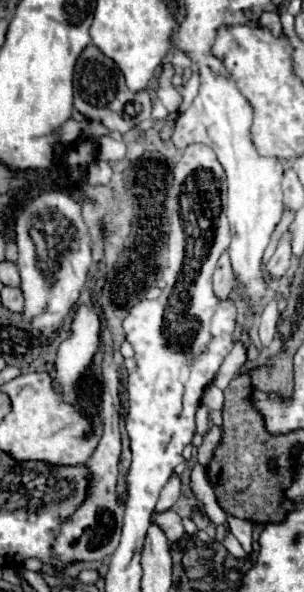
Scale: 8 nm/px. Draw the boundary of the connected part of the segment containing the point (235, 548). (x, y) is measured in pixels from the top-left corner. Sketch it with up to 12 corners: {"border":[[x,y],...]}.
{"border":[[226,534],[224,548],[236,558],[248,560],[250,556],[242,550],[232,534]]}

